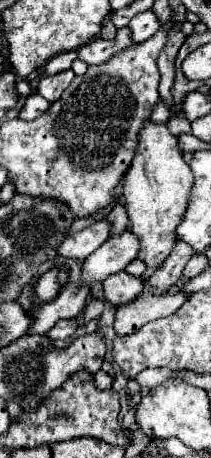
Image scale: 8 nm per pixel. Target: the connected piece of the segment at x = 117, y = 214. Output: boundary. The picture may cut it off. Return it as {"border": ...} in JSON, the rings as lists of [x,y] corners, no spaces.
{"border":[[[114,206],[112,212],[108,214],[108,222],[112,222],[112,236],[116,234],[122,234],[124,228],[128,226],[128,214],[126,214],[126,208],[124,206]]]}

